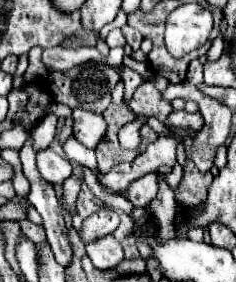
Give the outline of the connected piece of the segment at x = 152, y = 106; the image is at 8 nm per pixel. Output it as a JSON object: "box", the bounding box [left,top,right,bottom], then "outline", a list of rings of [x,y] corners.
{"box":[129,82,173,122],"outline":[[[143,82],[135,90],[135,94],[129,102],[129,108],[137,116],[155,116],[161,122],[165,122],[169,118],[169,114],[173,112],[173,106],[161,96],[161,92],[151,82]]]}

